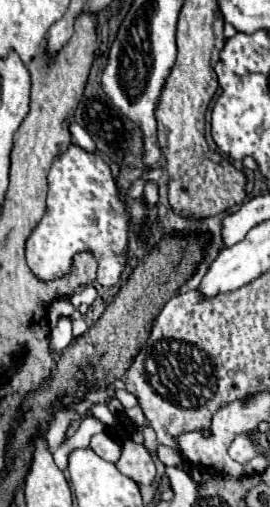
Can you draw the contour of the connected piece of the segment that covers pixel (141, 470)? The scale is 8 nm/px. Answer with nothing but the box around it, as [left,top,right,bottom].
[115,436,155,486]

